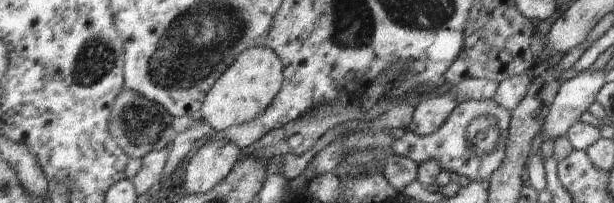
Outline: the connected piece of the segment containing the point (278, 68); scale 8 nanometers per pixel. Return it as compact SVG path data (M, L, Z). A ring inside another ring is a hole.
M262 45L244 50L226 70L206 97L199 116L211 123L214 130L223 131L236 125L252 122L277 98L285 82L285 65L282 59L270 48Z

